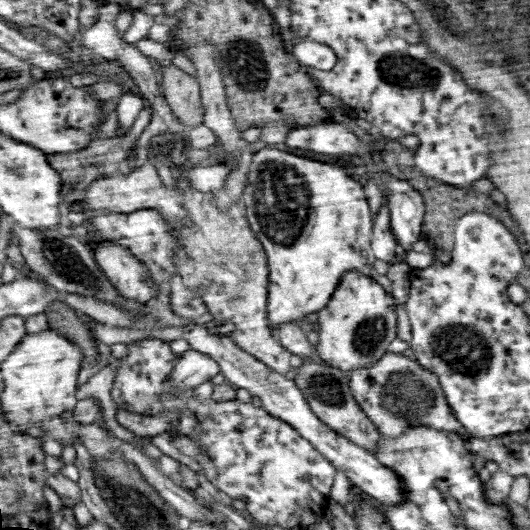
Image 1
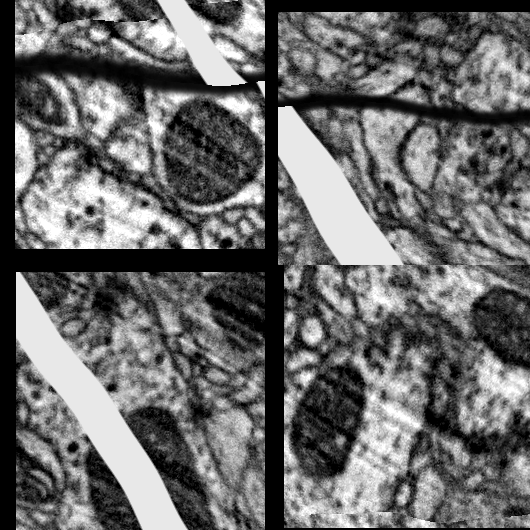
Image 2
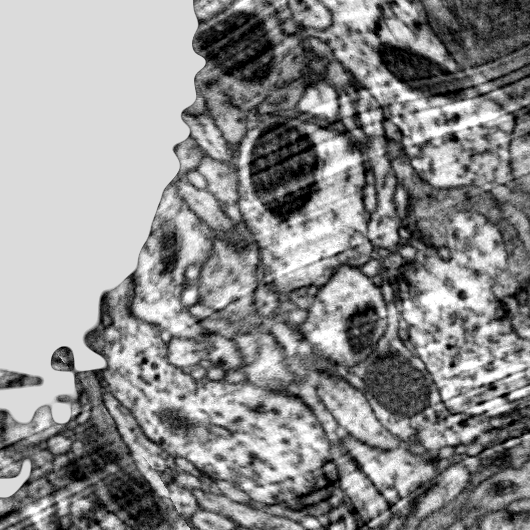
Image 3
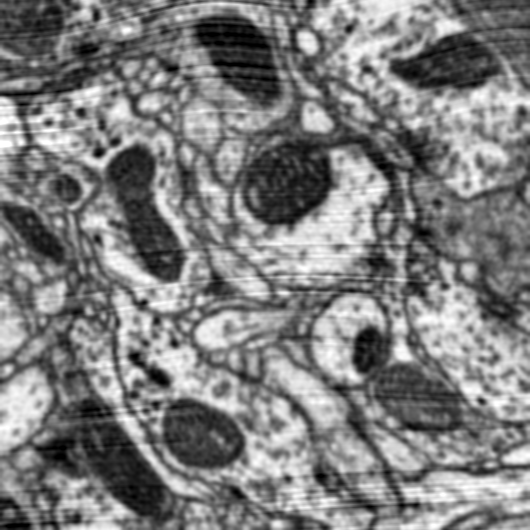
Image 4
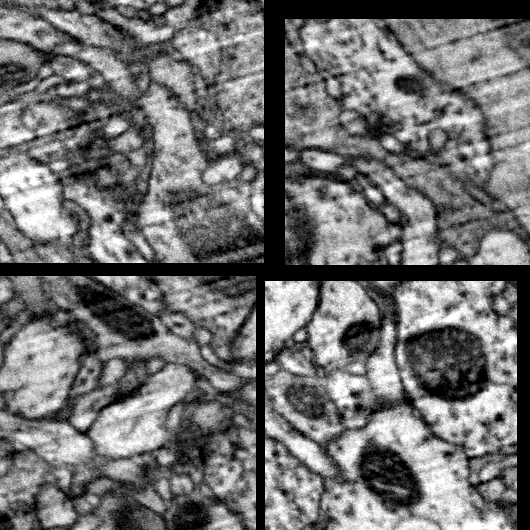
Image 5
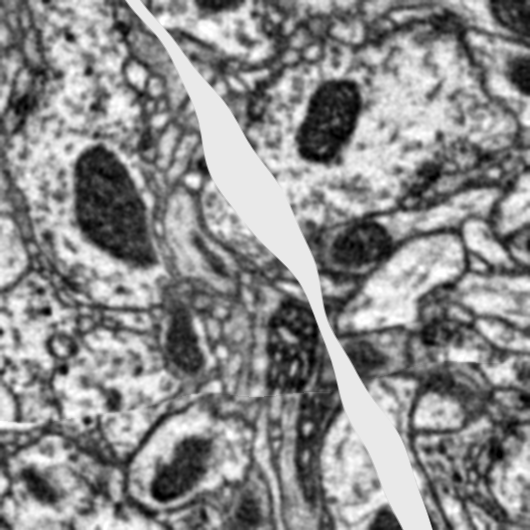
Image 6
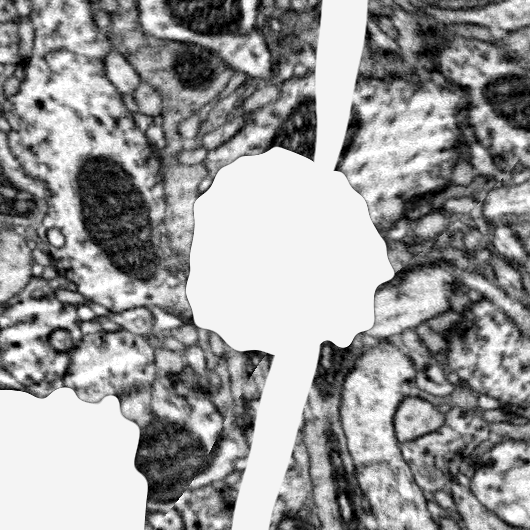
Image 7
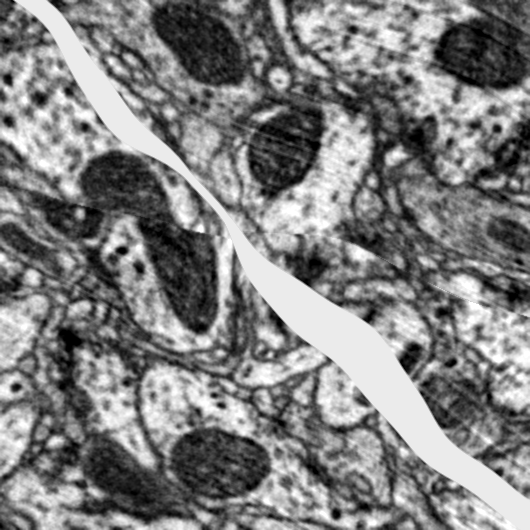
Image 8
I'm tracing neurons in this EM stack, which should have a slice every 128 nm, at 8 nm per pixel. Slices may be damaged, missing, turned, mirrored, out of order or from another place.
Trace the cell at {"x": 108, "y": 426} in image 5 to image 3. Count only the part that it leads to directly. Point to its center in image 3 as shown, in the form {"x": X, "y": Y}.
{"x": 184, "y": 353}

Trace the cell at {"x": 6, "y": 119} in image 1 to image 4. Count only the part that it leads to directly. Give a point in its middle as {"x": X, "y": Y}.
{"x": 135, "y": 227}

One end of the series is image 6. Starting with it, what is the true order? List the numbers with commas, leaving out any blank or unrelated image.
6, 7, 2, 8, 4, 3, 1, 5

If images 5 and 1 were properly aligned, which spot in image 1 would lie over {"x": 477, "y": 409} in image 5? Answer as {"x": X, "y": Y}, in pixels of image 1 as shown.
{"x": 491, "y": 393}

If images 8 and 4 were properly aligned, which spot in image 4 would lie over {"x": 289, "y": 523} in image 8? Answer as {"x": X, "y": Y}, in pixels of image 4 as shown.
{"x": 272, "y": 508}

